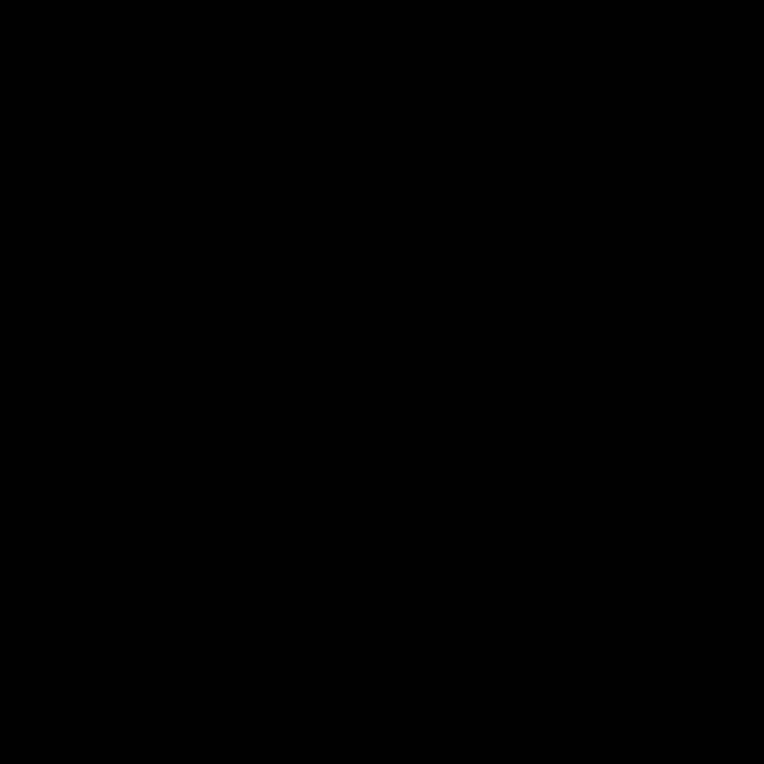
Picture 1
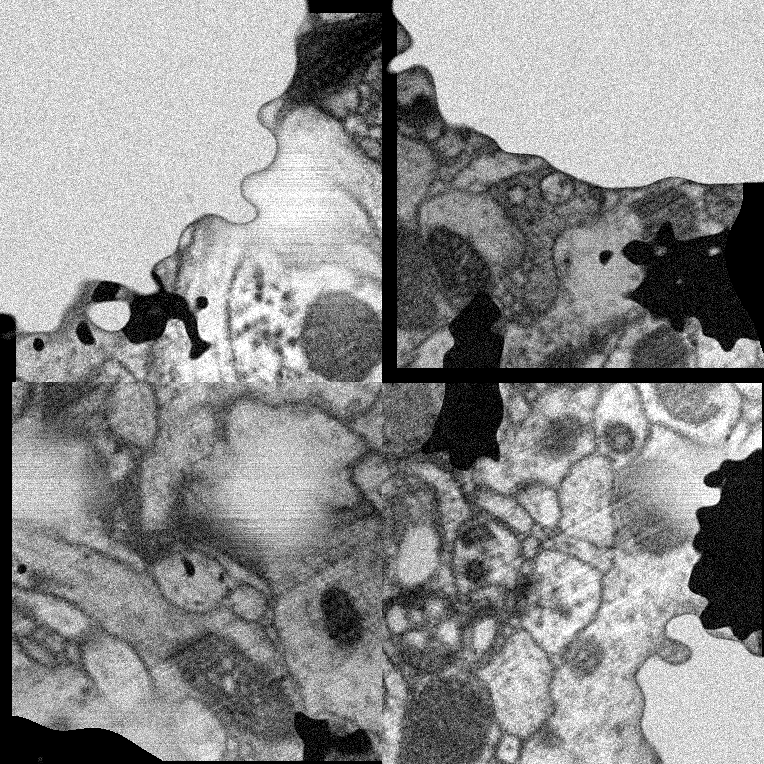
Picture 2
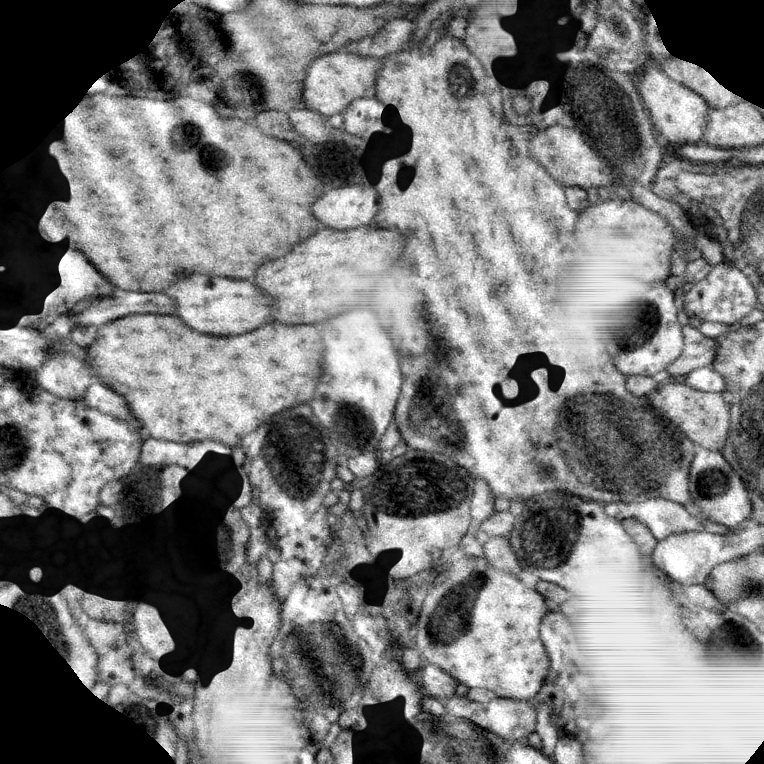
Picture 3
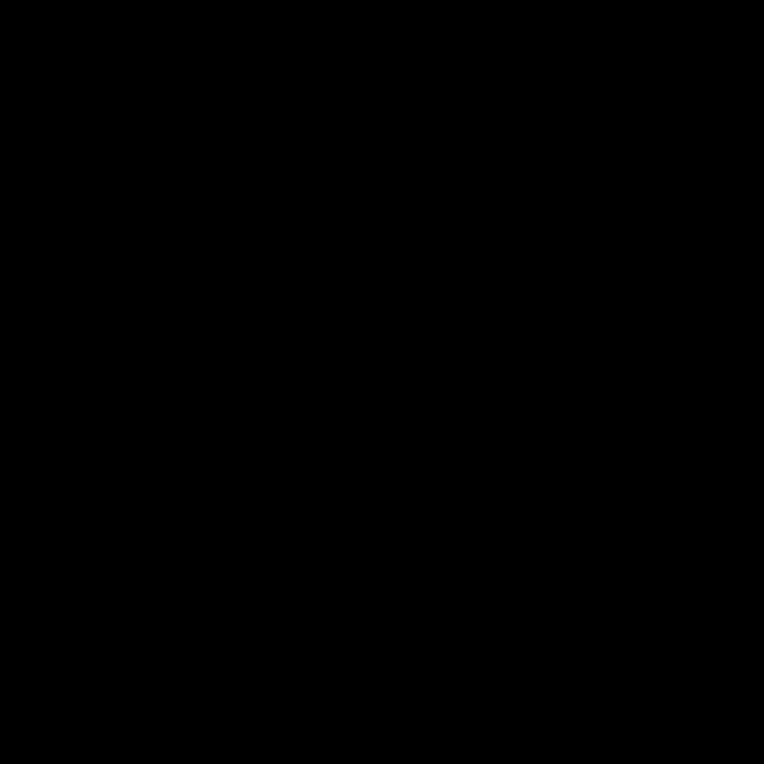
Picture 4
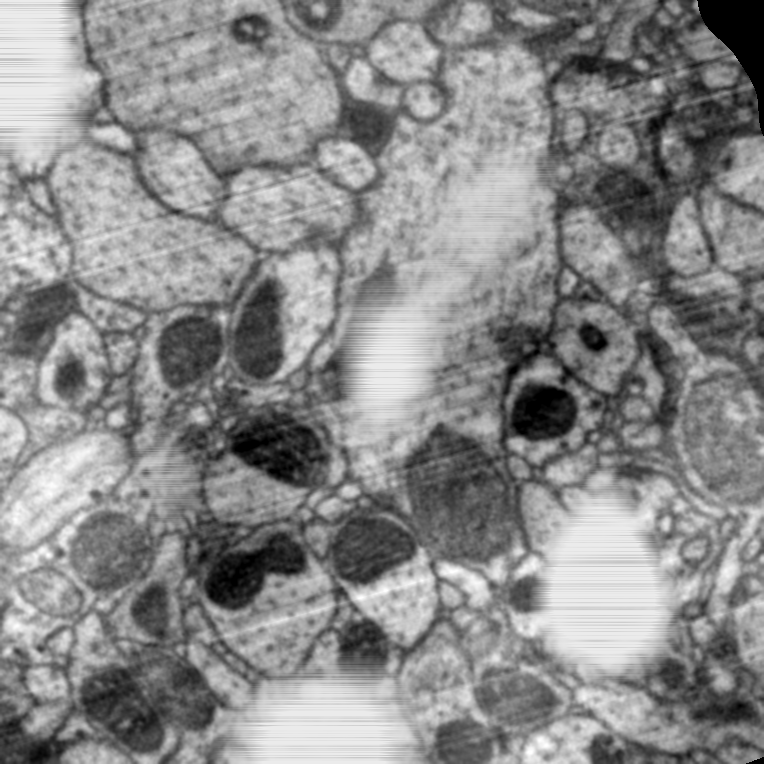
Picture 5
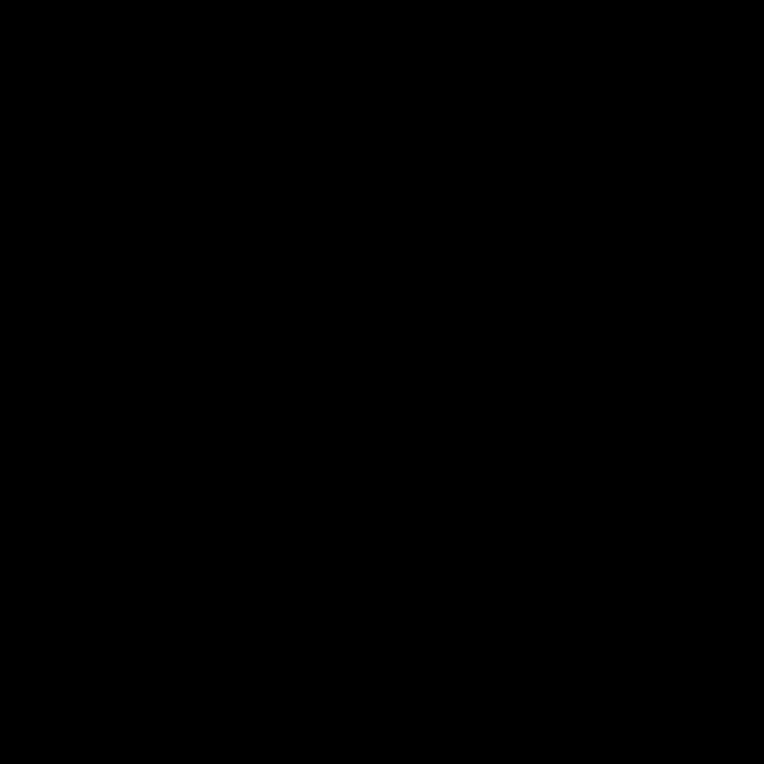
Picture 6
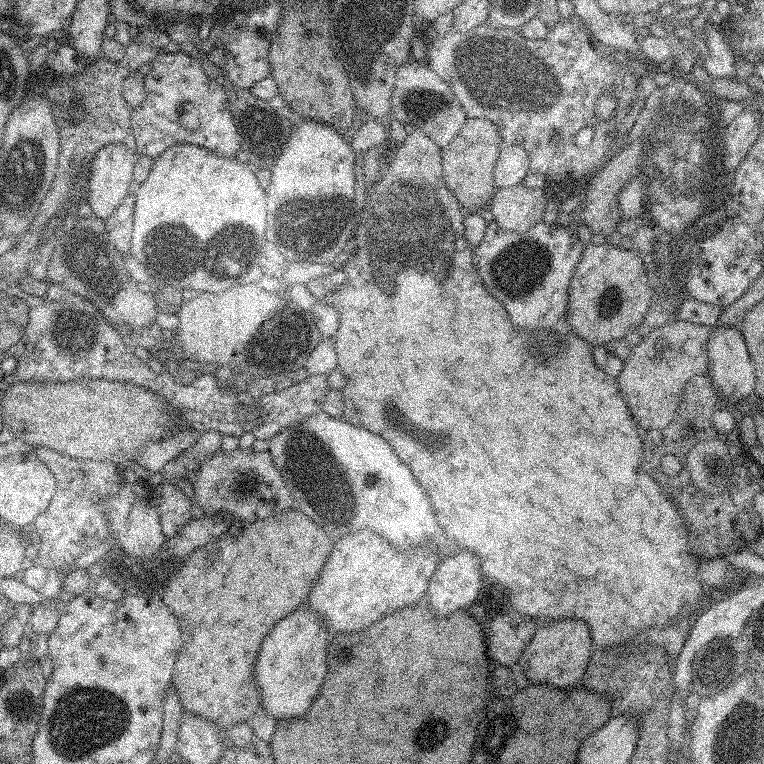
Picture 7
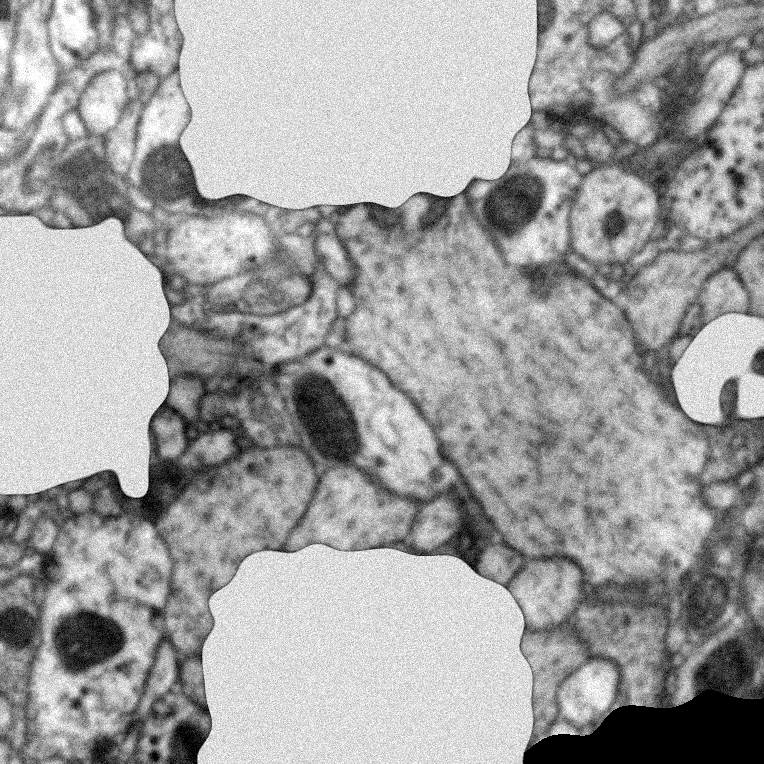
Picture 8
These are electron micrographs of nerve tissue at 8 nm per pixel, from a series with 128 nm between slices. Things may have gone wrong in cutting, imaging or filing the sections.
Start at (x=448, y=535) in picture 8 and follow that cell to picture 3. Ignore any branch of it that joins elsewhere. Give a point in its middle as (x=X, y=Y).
(x=341, y=208)

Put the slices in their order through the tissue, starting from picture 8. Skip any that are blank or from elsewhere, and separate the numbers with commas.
8, 7, 5, 3, 2

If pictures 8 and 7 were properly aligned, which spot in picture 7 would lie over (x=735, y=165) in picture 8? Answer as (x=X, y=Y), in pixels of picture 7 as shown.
(x=738, y=238)

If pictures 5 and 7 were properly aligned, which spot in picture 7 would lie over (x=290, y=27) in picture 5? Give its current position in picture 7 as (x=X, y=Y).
(x=471, y=719)

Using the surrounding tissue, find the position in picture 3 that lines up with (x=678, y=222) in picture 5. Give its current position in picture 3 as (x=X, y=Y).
(x=648, y=89)

